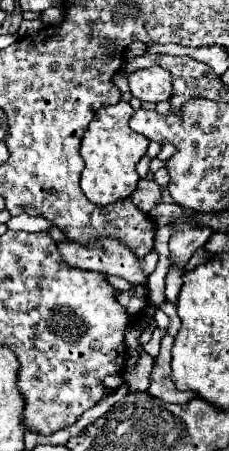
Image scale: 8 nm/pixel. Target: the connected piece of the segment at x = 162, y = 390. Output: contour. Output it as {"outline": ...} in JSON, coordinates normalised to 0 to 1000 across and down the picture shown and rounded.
{"outline":[[[729,741],[703,754],[703,776],[677,798],[677,816],[659,825],[659,856],[642,869],[712,891],[817,896],[825,887],[860,882],[860,874],[852,869],[790,869],[764,860],[764,851],[747,843],[747,772],[755,772],[755,749]]]}

